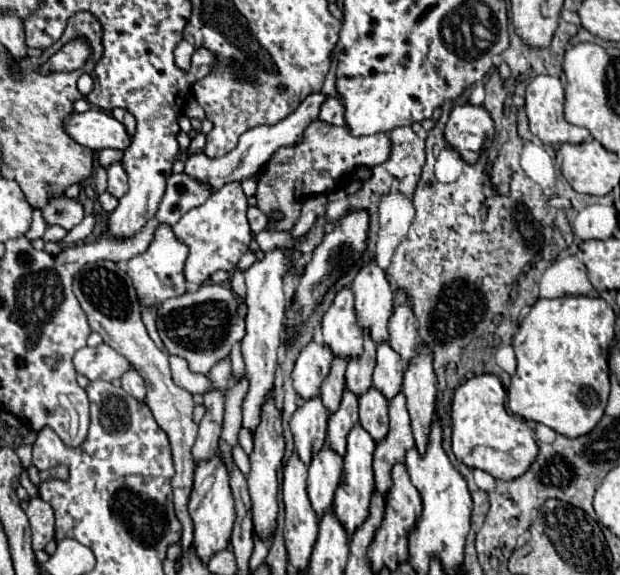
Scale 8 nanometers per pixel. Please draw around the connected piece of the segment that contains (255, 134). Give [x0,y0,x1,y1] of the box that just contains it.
[184,93,324,189]

